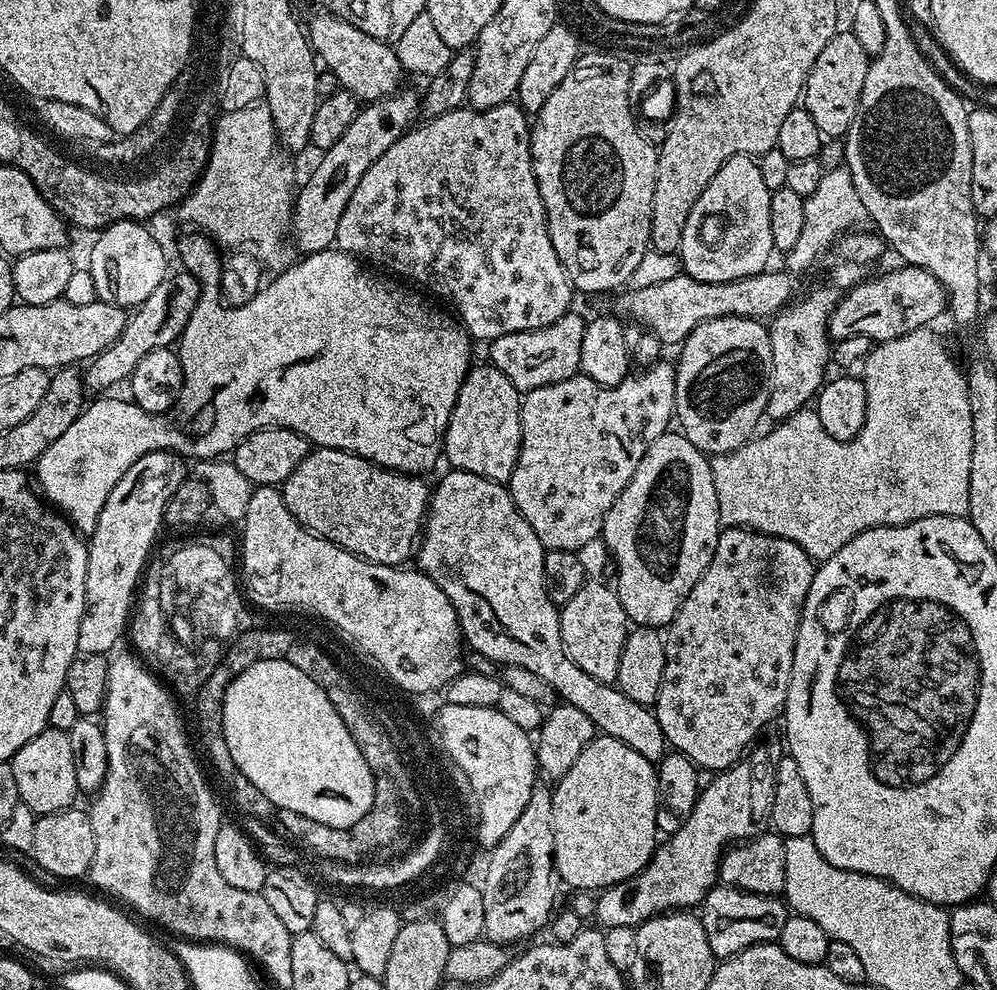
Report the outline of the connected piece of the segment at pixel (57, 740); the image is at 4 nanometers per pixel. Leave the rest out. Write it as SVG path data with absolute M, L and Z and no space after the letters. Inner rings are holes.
M45 728L39 732L22 750L11 758L14 782L18 782L20 804L40 816L51 816L54 812L65 811L77 803L78 789L74 774L74 754L70 754L68 733L56 728Z

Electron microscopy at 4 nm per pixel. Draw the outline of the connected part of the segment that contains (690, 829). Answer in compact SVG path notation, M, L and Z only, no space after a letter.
M760 748L752 757L750 756L733 764L727 772L713 775L712 781L705 788L703 785L702 791L697 795L696 803L692 805L691 814L683 817L681 824L684 825L680 829L677 827L671 833L673 834L672 841L665 848L664 845L657 847L648 865L640 871L639 876L635 877L631 886L614 884L611 888L605 888L599 893L600 901L596 904L596 920L601 924L599 925L601 929L629 928L629 930L635 930L657 914L664 914L669 910L692 910L695 909L695 904L696 907L703 905L704 897L717 883L720 862L726 849L737 842L747 841L757 831L755 830L756 803L760 800L760 783L768 786L774 780L777 761L772 760L771 754L766 749Z

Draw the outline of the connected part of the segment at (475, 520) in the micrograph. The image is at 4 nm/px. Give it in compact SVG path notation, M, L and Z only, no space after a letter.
M448 470L437 482L436 488L434 484L431 489L428 514L422 529L422 543L414 558L426 558L426 566L442 566L442 574L452 576L452 572L456 572L456 580L460 578L470 588L482 592L492 602L506 628L518 640L532 648L534 654L522 656L522 660L530 662L530 669L536 668L538 678L550 682L553 692L563 703L578 706L578 710L582 710L582 714L590 718L597 733L630 746L630 750L638 750L642 758L653 762L663 760L666 755L666 741L655 711L626 698L619 687L601 684L600 681L590 678L590 674L583 672L566 654L560 629L560 608L548 597L548 587L544 581L545 551L544 543L540 541L538 534L534 534L530 522L522 518L511 491L501 481L487 480L469 472Z

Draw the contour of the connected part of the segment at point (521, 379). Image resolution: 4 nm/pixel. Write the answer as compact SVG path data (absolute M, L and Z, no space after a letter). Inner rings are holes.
M570 310L549 327L539 328L534 332L504 334L502 338L487 345L487 359L493 368L502 370L502 374L506 374L510 382L514 382L521 394L533 392L542 386L566 382L580 372L585 323L585 317L580 317L576 310Z

